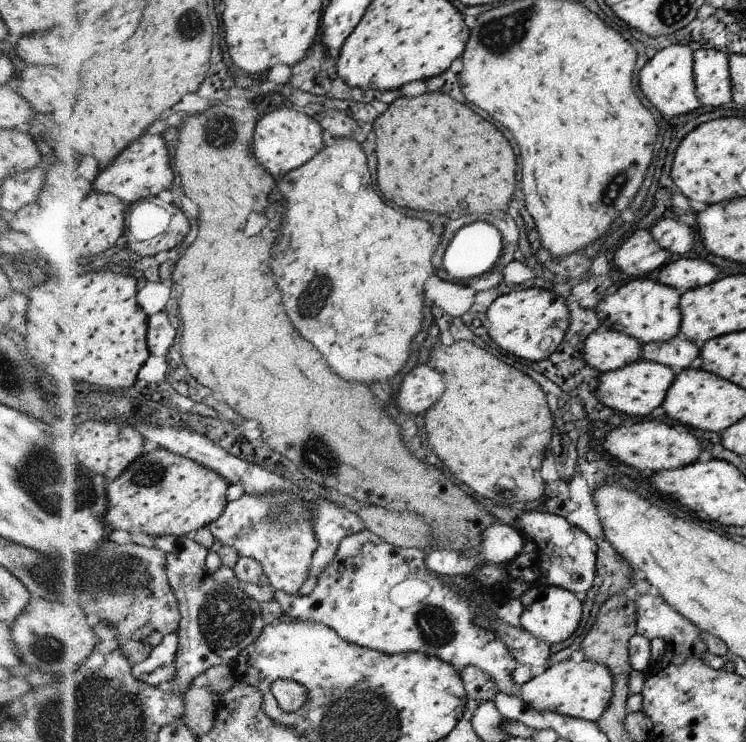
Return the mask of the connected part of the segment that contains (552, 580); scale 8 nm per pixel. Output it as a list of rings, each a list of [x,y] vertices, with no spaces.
[[[540,512],[518,513],[516,528],[521,532],[524,540],[532,540],[538,550],[536,564],[548,564],[544,568],[544,583],[566,590],[585,592],[592,588],[596,576],[597,542],[590,538],[581,528],[569,523],[567,518],[552,513]]]

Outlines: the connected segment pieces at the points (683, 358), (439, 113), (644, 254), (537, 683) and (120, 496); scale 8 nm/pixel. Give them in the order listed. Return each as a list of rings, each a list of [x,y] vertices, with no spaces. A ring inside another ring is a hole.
[[[679,332],[666,342],[643,344],[641,358],[669,366],[678,374],[698,364],[701,348]]]
[[[444,94],[398,97],[376,118],[374,130],[378,138],[378,188],[390,202],[402,208],[440,214],[508,210],[516,188],[516,158],[512,146],[498,128],[466,104]],[[426,156],[434,162],[426,162]],[[446,186],[452,186],[450,194],[446,194]],[[480,200],[496,208],[480,208]]]
[[[636,230],[614,254],[613,268],[628,276],[653,276],[672,260],[672,254],[662,248],[650,230]]]
[[[570,658],[551,666],[548,665],[544,672],[535,674],[520,687],[518,696],[531,709],[596,723],[611,702],[614,688],[615,679],[610,668],[586,658],[579,663]]]
[[[162,448],[142,455],[120,478],[109,482],[108,485],[110,510],[107,512],[108,518],[105,518],[105,522],[110,526],[110,530],[144,533],[158,538],[164,535],[192,536],[200,528],[216,523],[227,509],[228,488],[231,484],[218,471]]]

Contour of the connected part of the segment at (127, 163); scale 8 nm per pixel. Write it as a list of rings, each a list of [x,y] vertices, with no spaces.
[[[144,136],[133,142],[114,164],[104,168],[90,168],[96,190],[119,196],[124,202],[135,205],[138,201],[157,197],[164,190],[172,190],[176,172],[172,166],[172,156],[168,147],[170,143],[162,136]]]

